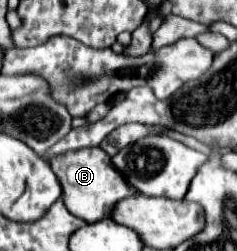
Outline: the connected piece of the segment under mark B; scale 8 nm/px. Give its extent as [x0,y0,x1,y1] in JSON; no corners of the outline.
[49,148,137,222]

